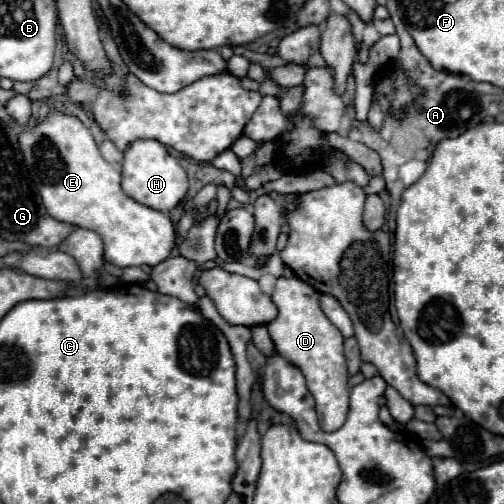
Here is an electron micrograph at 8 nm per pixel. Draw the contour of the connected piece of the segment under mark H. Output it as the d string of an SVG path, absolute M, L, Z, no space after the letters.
M139 139L139 141L133 141L131 149L125 151L121 187L137 203L167 213L185 197L189 185L187 185L185 169L167 151L167 147L163 143L159 143L155 139Z

